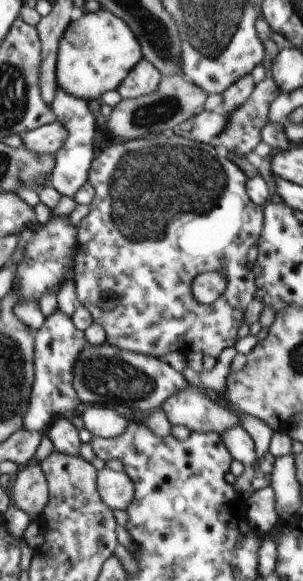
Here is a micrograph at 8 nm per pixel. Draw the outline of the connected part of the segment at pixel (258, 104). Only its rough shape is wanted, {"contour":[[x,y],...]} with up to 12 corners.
{"contour":[[273,78],[229,116],[214,139],[244,157],[261,142],[270,105],[281,94]]}

